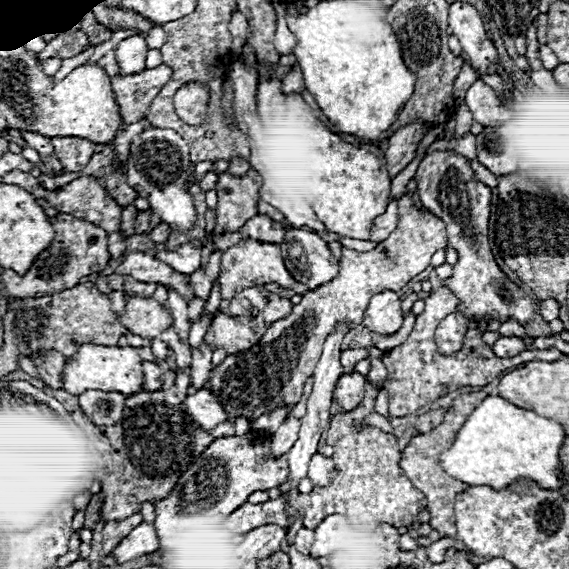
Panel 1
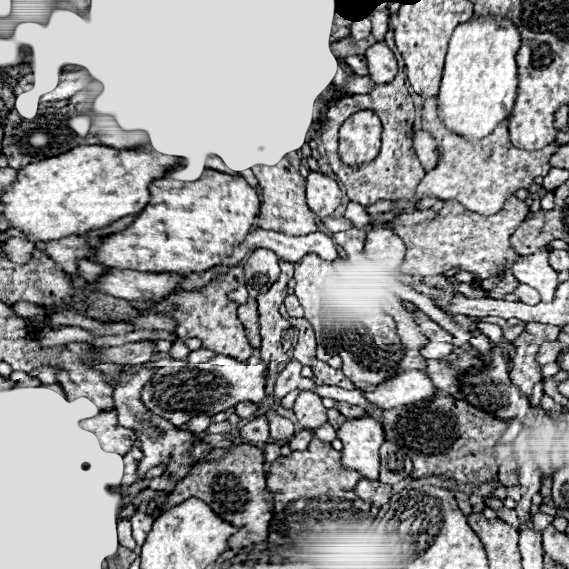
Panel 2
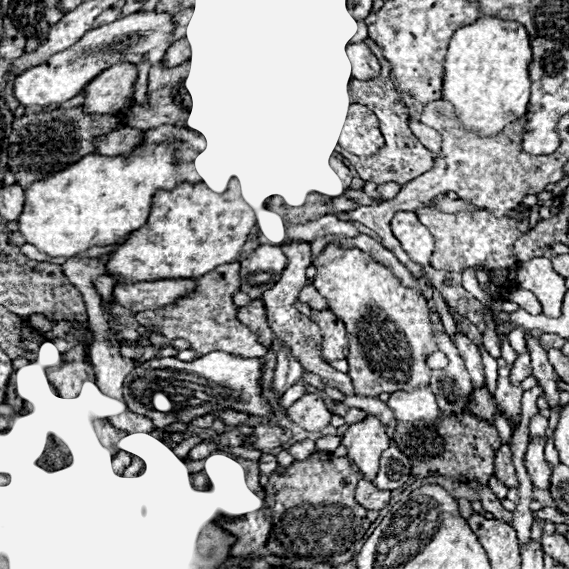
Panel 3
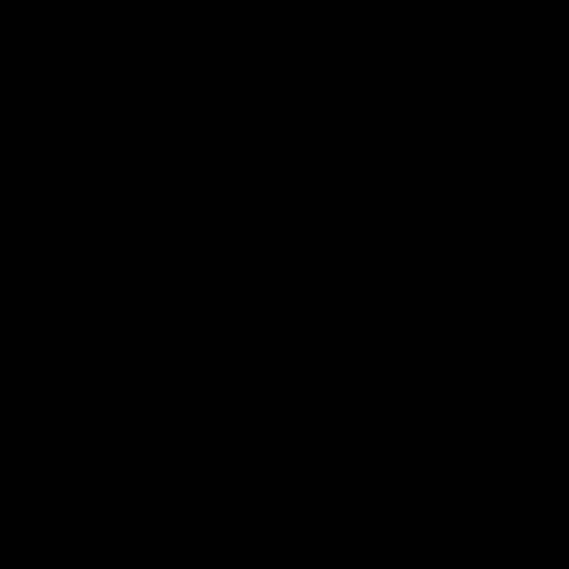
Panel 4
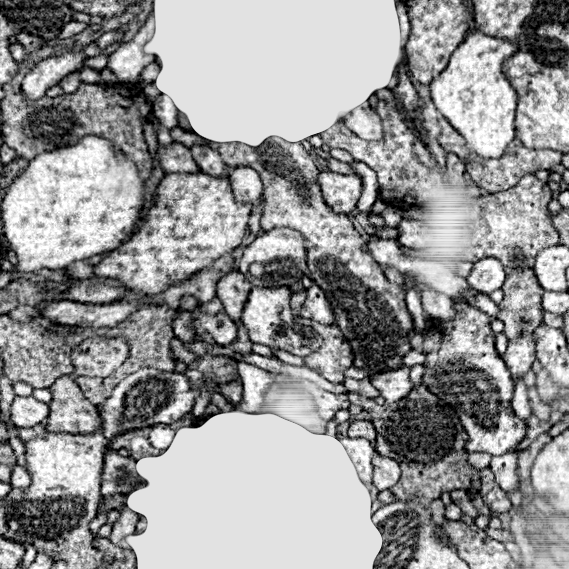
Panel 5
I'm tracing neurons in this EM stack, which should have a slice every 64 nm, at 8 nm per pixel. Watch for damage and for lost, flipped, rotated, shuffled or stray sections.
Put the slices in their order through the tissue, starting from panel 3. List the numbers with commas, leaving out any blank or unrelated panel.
3, 2, 1, 5

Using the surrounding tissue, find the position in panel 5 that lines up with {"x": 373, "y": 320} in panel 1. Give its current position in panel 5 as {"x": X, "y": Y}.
{"x": 345, "y": 199}

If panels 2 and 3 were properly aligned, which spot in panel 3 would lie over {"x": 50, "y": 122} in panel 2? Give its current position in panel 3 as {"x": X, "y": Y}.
{"x": 54, "y": 128}

